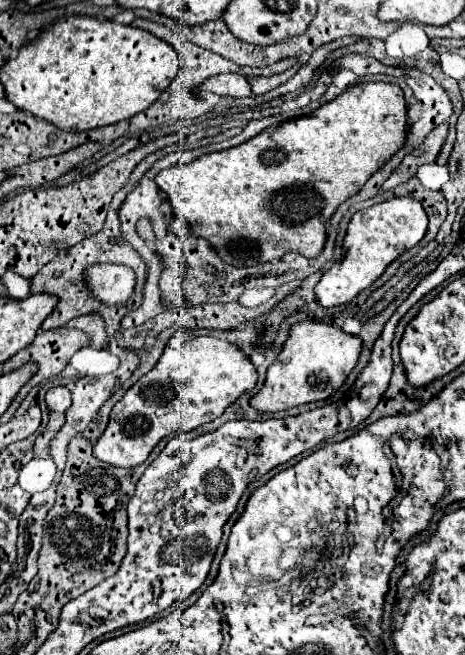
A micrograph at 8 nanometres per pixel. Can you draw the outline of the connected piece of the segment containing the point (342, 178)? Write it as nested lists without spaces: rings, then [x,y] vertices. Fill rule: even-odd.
[[[361,82],[349,86],[333,102],[319,106],[309,116],[267,128],[267,132],[261,132],[243,146],[205,154],[189,164],[161,170],[155,180],[173,208],[173,216],[185,220],[197,236],[209,240],[227,264],[257,266],[283,258],[287,252],[315,258],[325,246],[325,224],[337,206],[357,194],[371,174],[399,152],[405,142],[407,106],[401,88],[385,82]]]

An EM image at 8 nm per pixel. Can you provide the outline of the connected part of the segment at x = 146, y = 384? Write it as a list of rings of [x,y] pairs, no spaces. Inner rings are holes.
[[[177,332],[157,366],[139,378],[113,406],[103,436],[93,444],[93,456],[111,466],[133,468],[147,460],[165,436],[191,432],[229,408],[257,384],[257,370],[239,346],[211,336],[187,338]]]

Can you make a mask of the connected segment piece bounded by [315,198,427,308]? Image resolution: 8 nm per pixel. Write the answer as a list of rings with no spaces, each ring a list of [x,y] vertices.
[[[391,198],[367,210],[355,212],[349,222],[343,244],[345,258],[341,260],[341,264],[333,264],[317,282],[315,286],[317,302],[323,308],[349,304],[359,296],[361,290],[369,288],[393,260],[397,260],[403,252],[417,246],[425,236],[425,232],[427,232],[427,214],[421,202],[413,198]]]

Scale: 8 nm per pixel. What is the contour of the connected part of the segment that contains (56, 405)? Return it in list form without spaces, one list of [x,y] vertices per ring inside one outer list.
[[[65,386],[51,388],[47,392],[47,406],[53,412],[65,414],[69,410],[69,406],[71,406],[71,392],[69,392],[69,388],[65,388]]]

